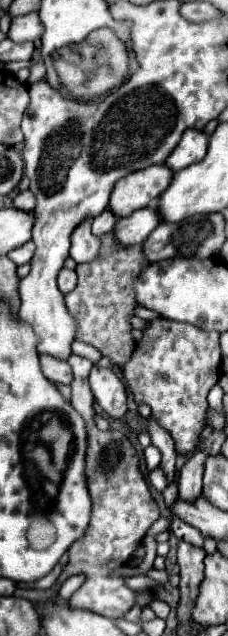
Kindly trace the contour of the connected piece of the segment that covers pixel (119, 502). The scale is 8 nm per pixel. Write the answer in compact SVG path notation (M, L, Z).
M72 354L66 360L72 366L74 372L74 380L72 380L72 398L70 402L76 406L76 410L82 414L82 418L86 420L88 426L88 456L86 456L86 480L88 480L88 490L92 496L92 520L88 526L88 532L84 538L80 538L78 542L74 542L68 550L68 564L62 570L62 576L72 576L72 574L84 574L86 582L72 594L70 604L74 608L82 608L82 610L94 610L96 614L102 614L106 618L122 618L134 604L136 604L136 590L130 590L124 582L124 574L118 574L114 570L120 570L128 564L128 560L132 558L134 550L140 546L146 530L160 518L160 510L148 490L148 484L138 468L138 454L134 450L134 446L130 444L130 440L126 438L124 432L100 432L94 424L94 396L92 390L88 386L88 374L92 370L92 362L88 358L76 356Z

